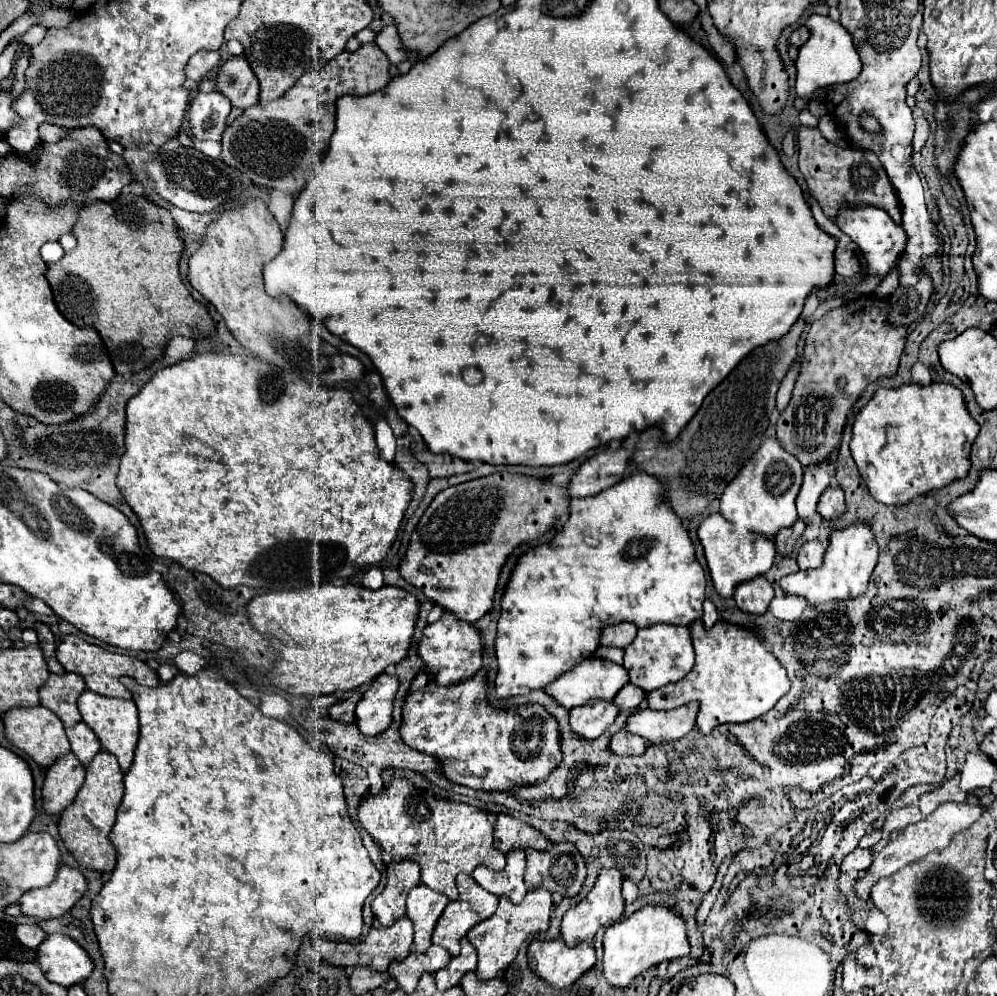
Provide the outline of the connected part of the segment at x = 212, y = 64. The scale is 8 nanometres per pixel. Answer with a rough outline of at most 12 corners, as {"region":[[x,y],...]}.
{"region":[[199,51],[185,65],[199,91],[211,91],[209,73],[221,61],[219,51]]}

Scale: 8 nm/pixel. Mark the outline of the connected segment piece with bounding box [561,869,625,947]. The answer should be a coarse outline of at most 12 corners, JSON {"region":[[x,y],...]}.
{"region":[[597,877],[589,903],[569,909],[561,939],[575,947],[619,921],[621,877]]}

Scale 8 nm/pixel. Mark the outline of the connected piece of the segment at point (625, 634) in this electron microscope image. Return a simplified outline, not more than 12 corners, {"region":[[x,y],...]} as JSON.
{"region":[[633,623],[611,625],[601,633],[601,645],[625,649],[633,643]]}

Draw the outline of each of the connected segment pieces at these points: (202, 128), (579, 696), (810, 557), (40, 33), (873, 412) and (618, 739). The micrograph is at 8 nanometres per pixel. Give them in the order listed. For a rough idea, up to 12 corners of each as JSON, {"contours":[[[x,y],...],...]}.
{"contours":[[[199,93],[187,111],[193,137],[221,141],[231,103]],[[589,657],[545,693],[571,711],[611,701],[629,683],[623,665]],[[807,541],[797,553],[801,571],[817,569],[823,563],[825,547]],[[34,25],[15,41],[33,47],[40,43],[47,29]],[[949,383],[879,389],[851,453],[879,503],[969,471],[979,433]],[[615,733],[609,747],[615,755],[643,755],[641,737]]]}

